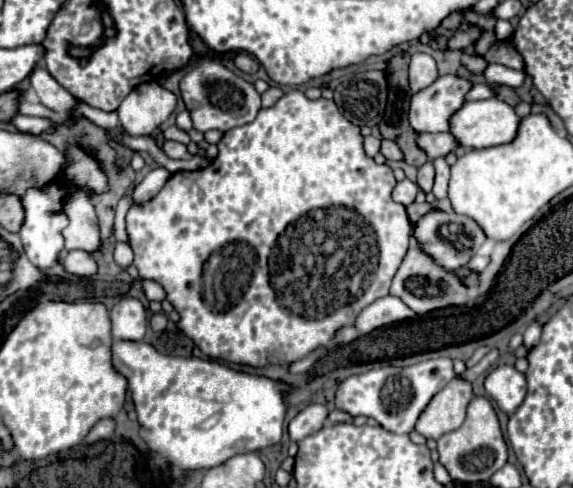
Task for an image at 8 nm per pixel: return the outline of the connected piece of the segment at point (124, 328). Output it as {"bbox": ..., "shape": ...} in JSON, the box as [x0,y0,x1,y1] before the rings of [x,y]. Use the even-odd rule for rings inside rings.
{"bbox":[109,297,147,341],"shape":[[[123,297],[109,313],[113,337],[141,341],[147,331],[147,311],[135,297]]]}

